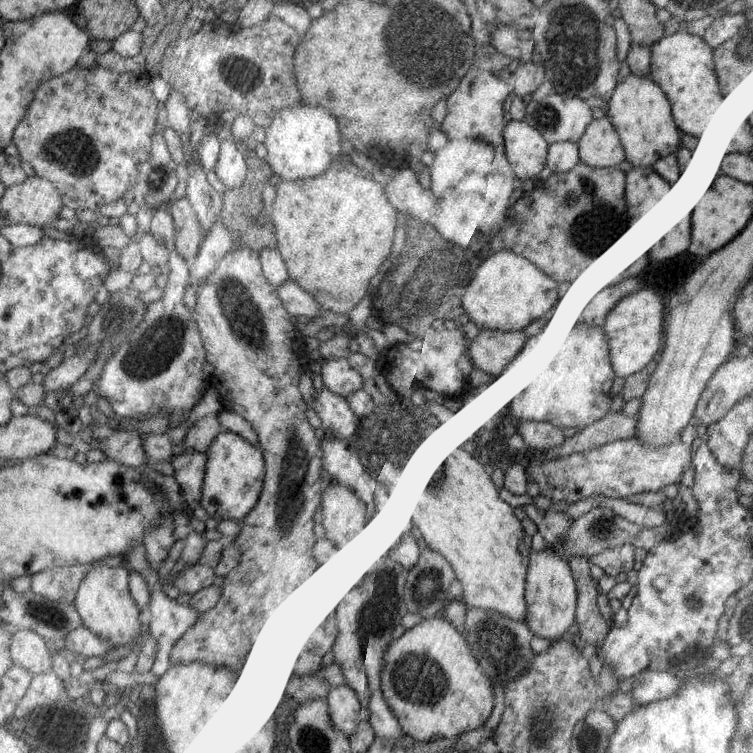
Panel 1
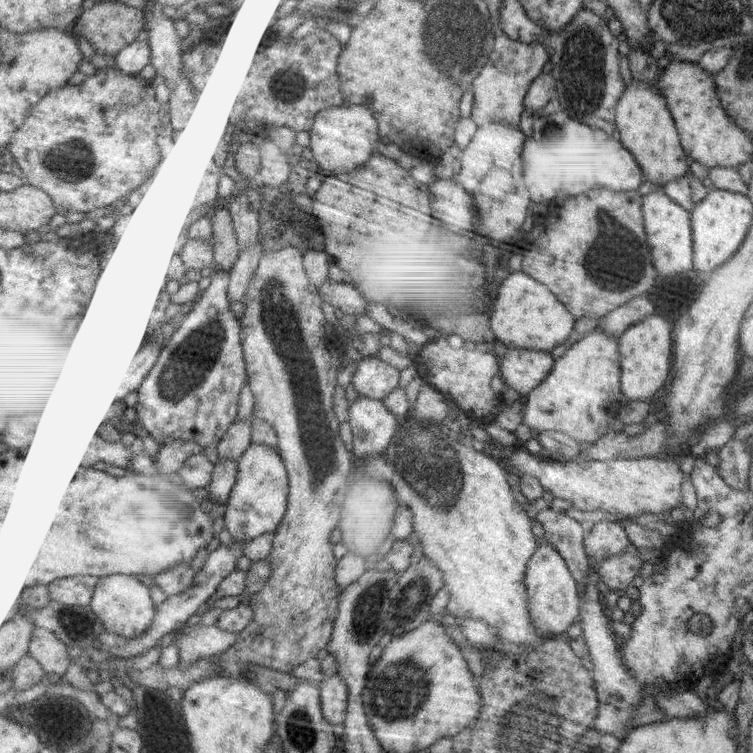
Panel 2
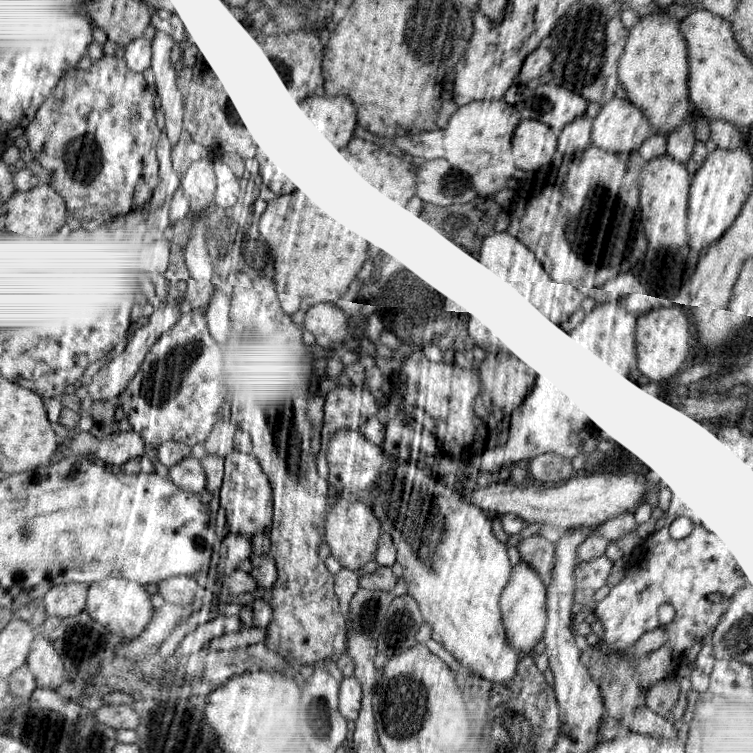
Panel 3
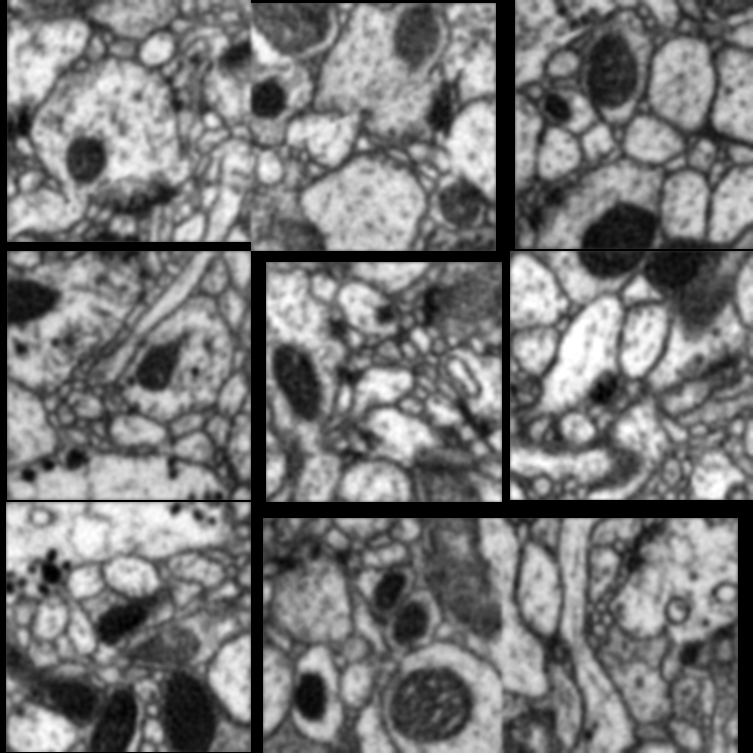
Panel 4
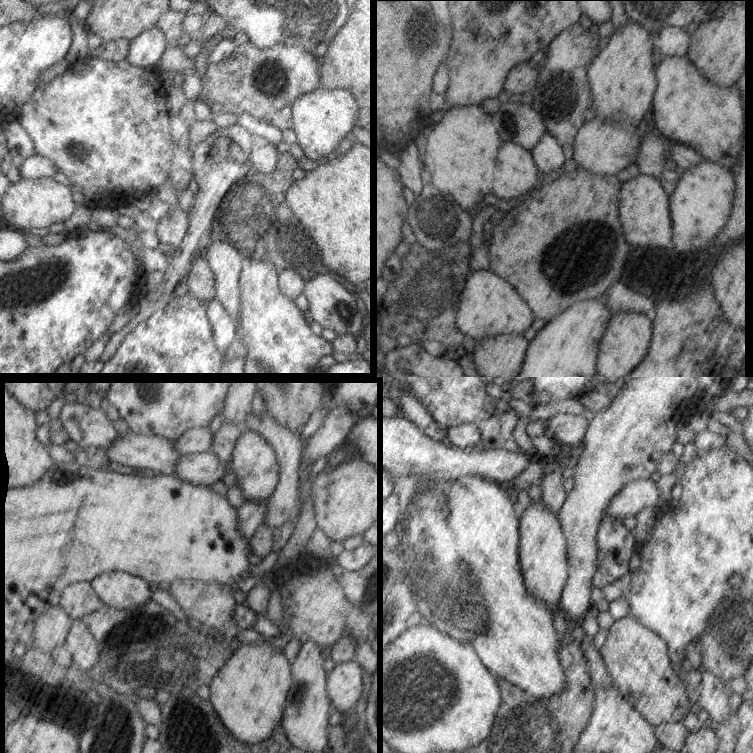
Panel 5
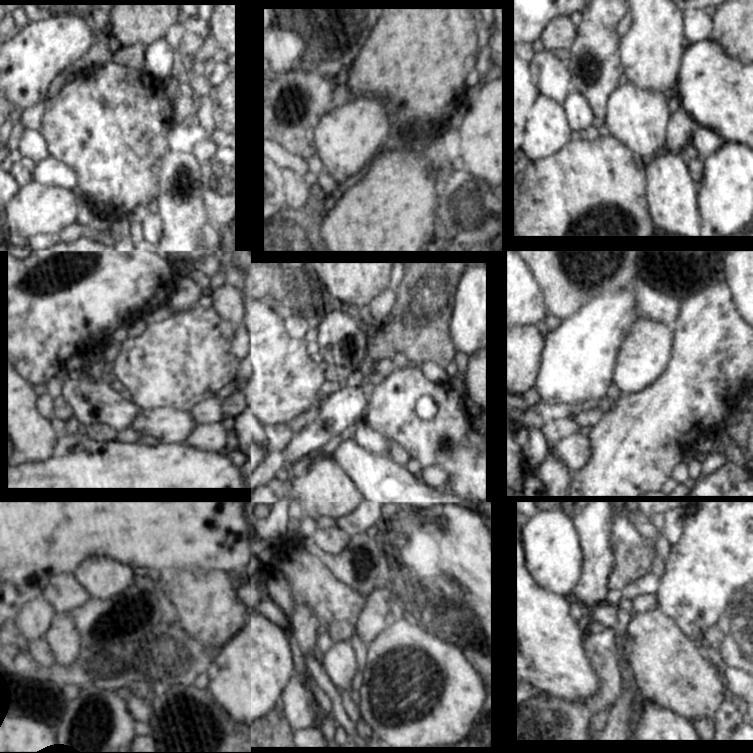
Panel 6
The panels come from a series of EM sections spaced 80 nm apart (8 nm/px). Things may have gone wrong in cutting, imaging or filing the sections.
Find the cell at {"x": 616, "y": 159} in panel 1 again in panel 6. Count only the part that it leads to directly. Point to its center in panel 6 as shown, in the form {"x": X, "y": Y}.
{"x": 636, "y": 118}

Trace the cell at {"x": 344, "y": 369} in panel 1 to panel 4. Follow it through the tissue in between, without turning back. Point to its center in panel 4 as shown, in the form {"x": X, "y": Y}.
{"x": 382, "y": 384}

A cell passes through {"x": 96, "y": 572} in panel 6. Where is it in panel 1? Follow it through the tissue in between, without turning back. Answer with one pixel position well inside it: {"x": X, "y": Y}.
{"x": 103, "y": 604}

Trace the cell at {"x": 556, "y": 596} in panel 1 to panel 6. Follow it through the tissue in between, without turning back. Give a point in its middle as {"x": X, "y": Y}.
{"x": 549, "y": 538}

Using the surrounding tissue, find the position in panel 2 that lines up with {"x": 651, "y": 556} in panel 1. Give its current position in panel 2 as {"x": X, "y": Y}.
{"x": 657, "y": 575}

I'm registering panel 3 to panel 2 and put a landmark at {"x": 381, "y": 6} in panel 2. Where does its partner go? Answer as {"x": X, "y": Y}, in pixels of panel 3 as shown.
{"x": 361, "y": 2}

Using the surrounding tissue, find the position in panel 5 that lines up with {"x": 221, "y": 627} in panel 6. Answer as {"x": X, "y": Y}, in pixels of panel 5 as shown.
{"x": 223, "y": 640}

